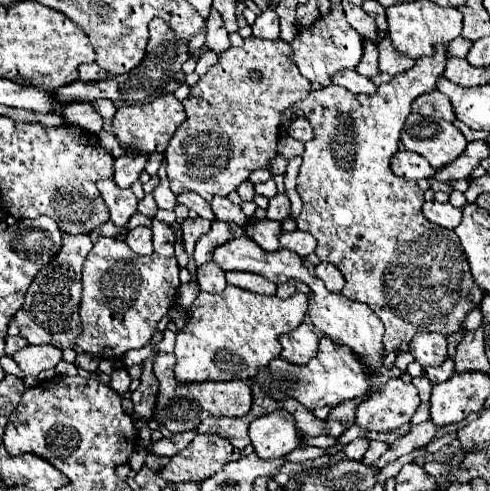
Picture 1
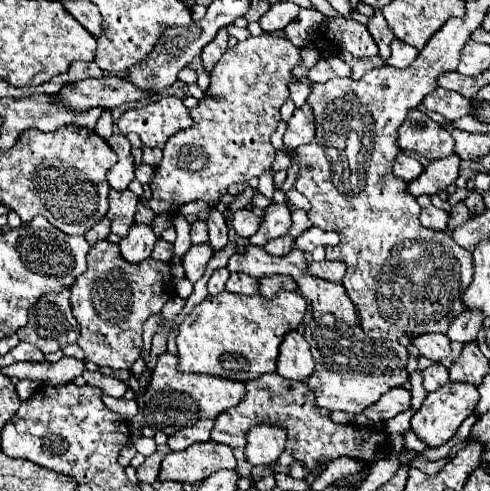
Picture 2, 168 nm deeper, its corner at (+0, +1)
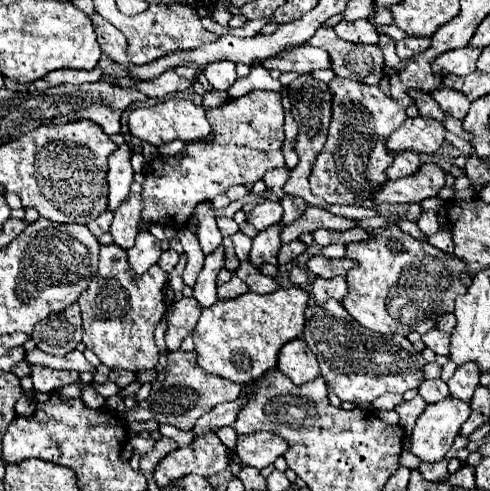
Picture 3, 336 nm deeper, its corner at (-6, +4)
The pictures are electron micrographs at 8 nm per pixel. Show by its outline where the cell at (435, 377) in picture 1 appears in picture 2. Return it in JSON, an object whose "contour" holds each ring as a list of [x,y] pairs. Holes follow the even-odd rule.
{"contour":[[[434,363],[432,367],[424,369],[424,389],[426,391],[436,391],[438,387],[448,383],[448,369],[440,363]]]}

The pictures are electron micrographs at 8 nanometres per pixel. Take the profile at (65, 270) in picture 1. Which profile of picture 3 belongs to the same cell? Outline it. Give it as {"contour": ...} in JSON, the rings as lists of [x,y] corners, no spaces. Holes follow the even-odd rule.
{"contour":[[[70,304],[62,312],[50,314],[46,320],[40,320],[34,326],[32,340],[42,352],[54,354],[54,356],[66,356],[68,352],[76,350],[76,346],[82,342],[82,316],[80,306]]]}

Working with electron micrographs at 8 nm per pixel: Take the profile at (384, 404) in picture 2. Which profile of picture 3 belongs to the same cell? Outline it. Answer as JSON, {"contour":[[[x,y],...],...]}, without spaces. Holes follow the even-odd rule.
{"contour":[[[384,394],[384,396],[380,396],[378,400],[372,402],[372,408],[374,410],[394,410],[402,402],[404,402],[402,394]]]}

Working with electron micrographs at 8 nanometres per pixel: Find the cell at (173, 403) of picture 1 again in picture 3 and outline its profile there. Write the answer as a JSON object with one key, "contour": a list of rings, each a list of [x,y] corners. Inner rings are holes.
{"contour":[[[176,350],[176,352],[168,352],[168,366],[164,368],[164,372],[158,374],[156,382],[152,384],[148,402],[150,402],[150,410],[154,412],[154,420],[158,424],[170,424],[176,426],[178,430],[188,432],[204,412],[212,410],[216,404],[236,400],[240,396],[240,390],[242,390],[240,384],[200,368],[196,364],[196,352]]]}

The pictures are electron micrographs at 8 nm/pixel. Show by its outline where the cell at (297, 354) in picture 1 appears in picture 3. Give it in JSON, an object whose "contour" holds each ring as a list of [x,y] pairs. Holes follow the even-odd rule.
{"contour":[[[294,338],[282,346],[278,356],[278,370],[284,372],[294,384],[304,384],[320,376],[318,360],[302,338]]]}

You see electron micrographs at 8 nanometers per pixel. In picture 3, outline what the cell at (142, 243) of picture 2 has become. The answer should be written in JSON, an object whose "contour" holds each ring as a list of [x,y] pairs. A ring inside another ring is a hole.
{"contour":[[[140,230],[138,236],[136,236],[136,244],[128,250],[130,268],[132,268],[136,274],[144,274],[150,266],[154,266],[154,264],[158,262],[160,254],[162,254],[160,240],[154,238],[150,232]]]}

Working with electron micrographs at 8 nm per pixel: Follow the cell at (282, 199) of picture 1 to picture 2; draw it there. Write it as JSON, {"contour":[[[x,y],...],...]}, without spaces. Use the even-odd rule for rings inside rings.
{"contour":[[[272,203],[266,207],[264,221],[262,221],[258,233],[254,233],[250,237],[250,243],[256,247],[264,247],[270,239],[286,235],[288,227],[290,227],[290,211],[288,211],[286,203],[282,203],[282,205]]]}

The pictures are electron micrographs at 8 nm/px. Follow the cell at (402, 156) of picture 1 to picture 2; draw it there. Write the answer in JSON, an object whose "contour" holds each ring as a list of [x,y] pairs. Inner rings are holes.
{"contour":[[[400,151],[396,155],[396,161],[394,161],[394,175],[400,177],[402,181],[410,183],[412,179],[416,179],[420,173],[424,171],[424,167],[410,155],[406,155],[404,151]]]}

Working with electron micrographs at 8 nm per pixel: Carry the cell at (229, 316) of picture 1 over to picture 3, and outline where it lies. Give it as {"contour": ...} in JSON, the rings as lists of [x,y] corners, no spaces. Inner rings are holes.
{"contour":[[[290,286],[264,296],[248,292],[238,298],[218,300],[216,304],[204,308],[192,332],[198,366],[238,384],[256,380],[260,372],[276,366],[278,352],[286,342],[302,336],[306,304],[306,290]]]}

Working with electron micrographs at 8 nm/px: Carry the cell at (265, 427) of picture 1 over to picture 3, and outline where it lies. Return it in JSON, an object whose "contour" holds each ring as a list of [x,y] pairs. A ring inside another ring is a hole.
{"contour":[[[256,432],[252,436],[238,436],[238,456],[252,468],[266,468],[274,464],[288,448],[288,442],[272,432]]]}

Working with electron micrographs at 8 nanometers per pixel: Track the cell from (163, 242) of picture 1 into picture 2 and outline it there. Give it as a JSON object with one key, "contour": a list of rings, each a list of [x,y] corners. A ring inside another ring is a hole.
{"contour":[[[158,239],[158,241],[156,241],[156,247],[154,247],[154,251],[152,251],[152,257],[154,257],[156,261],[170,263],[172,255],[174,255],[174,251],[172,251],[172,243],[166,243],[164,239]]]}

